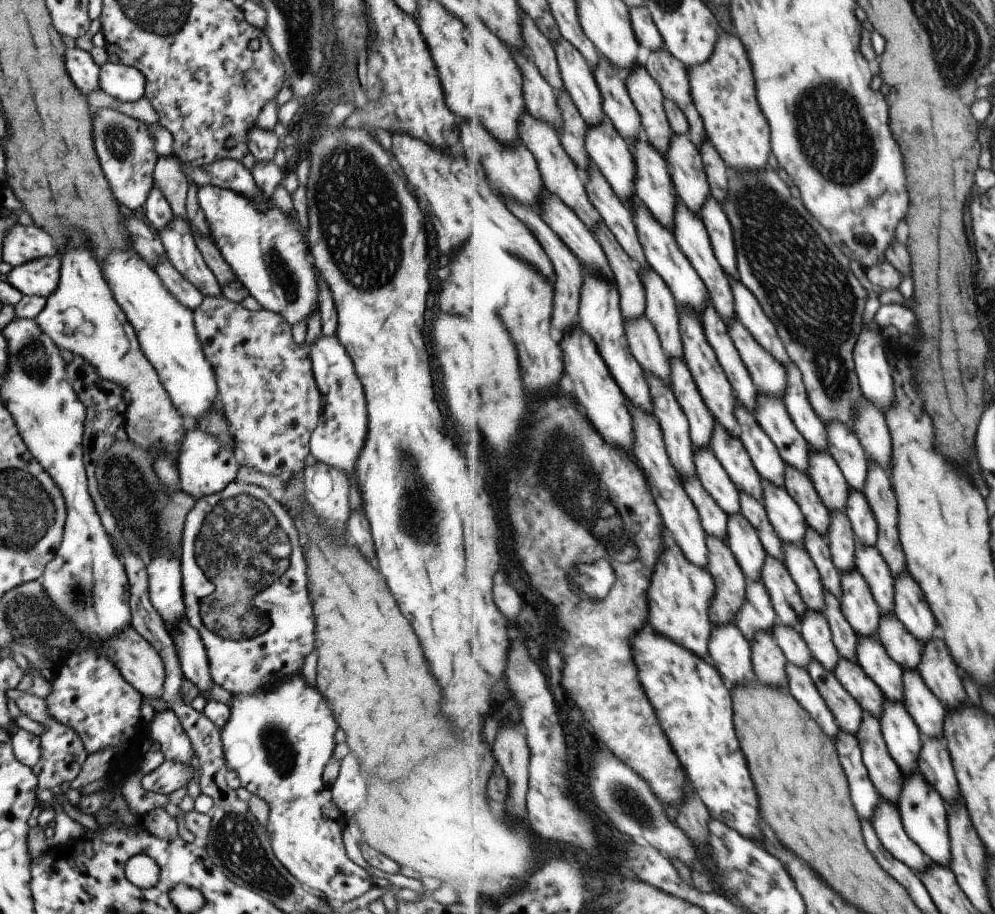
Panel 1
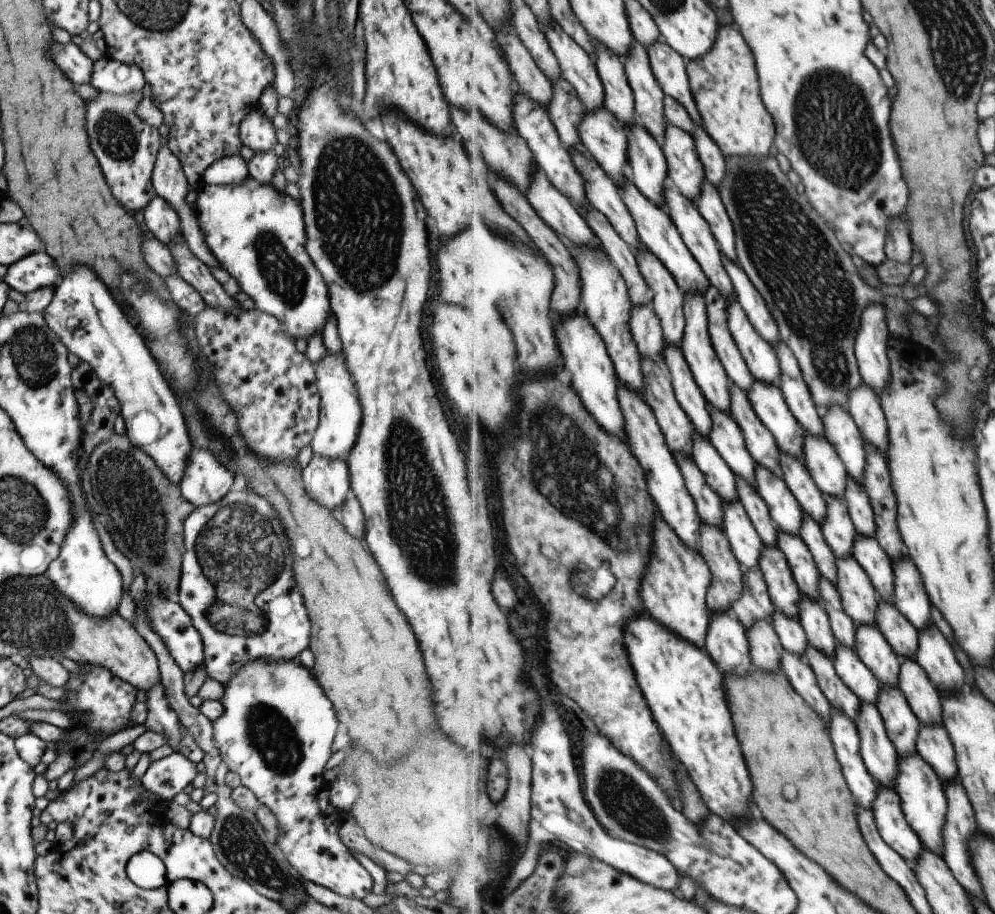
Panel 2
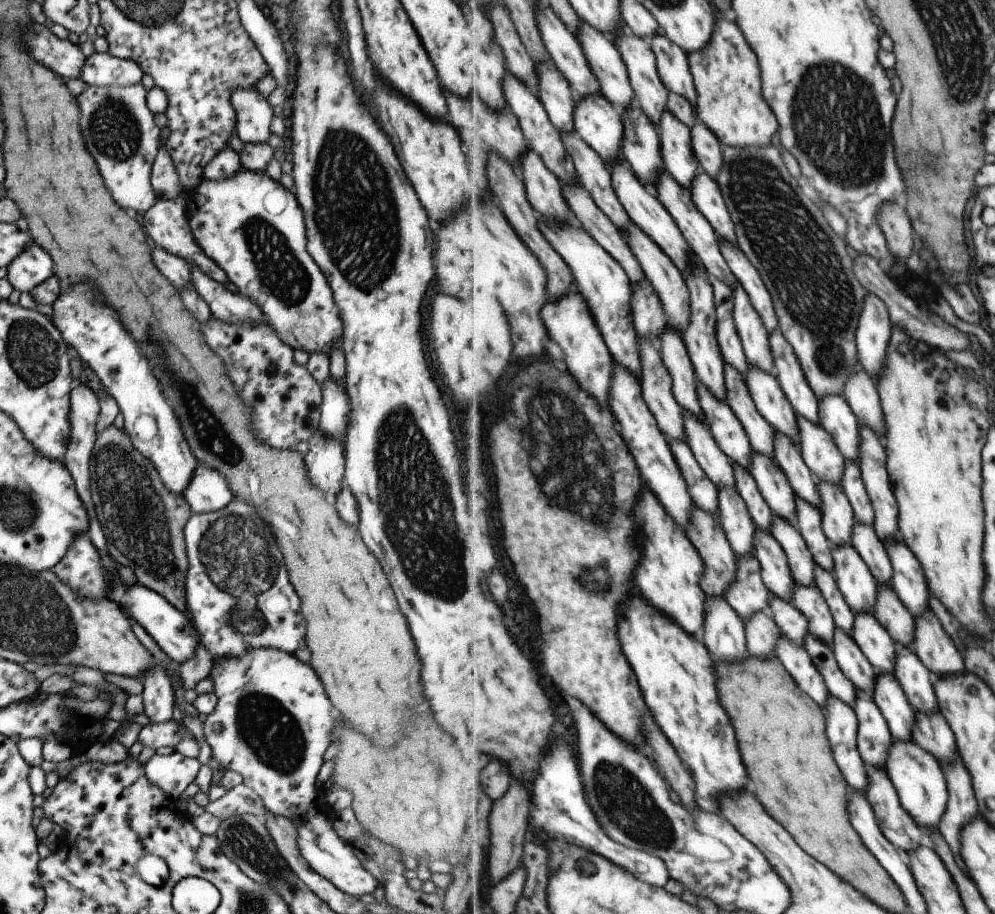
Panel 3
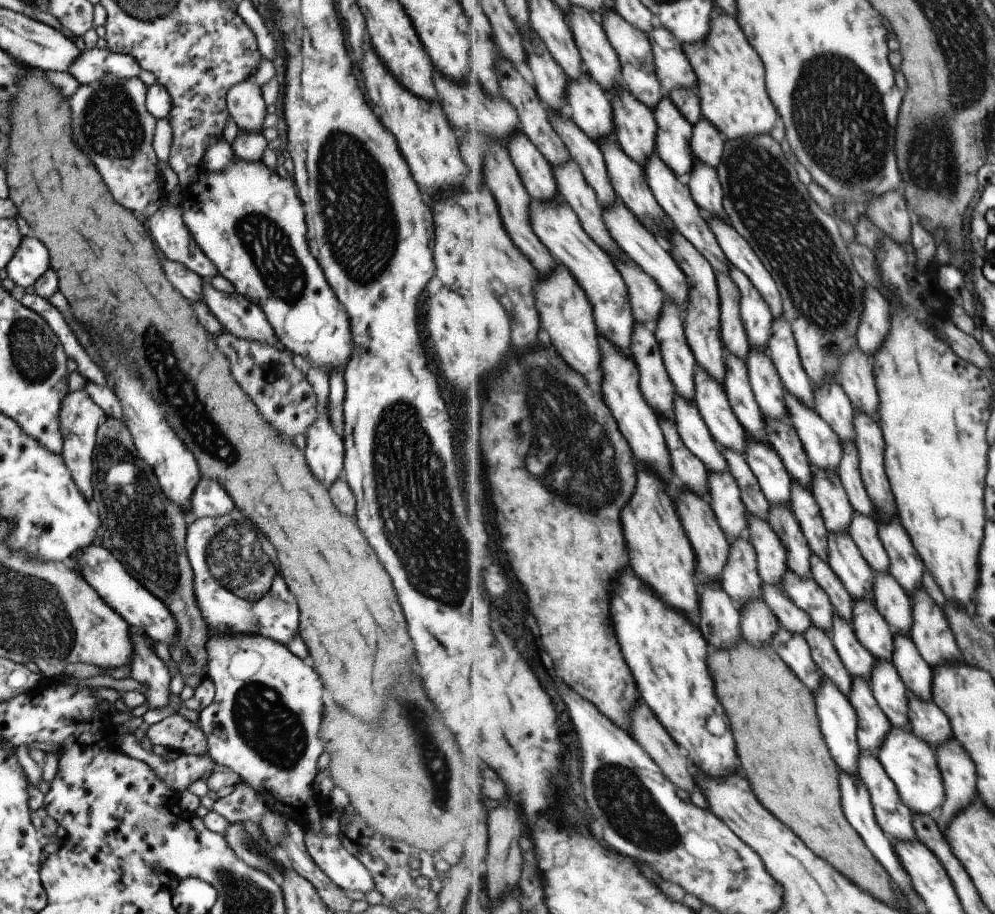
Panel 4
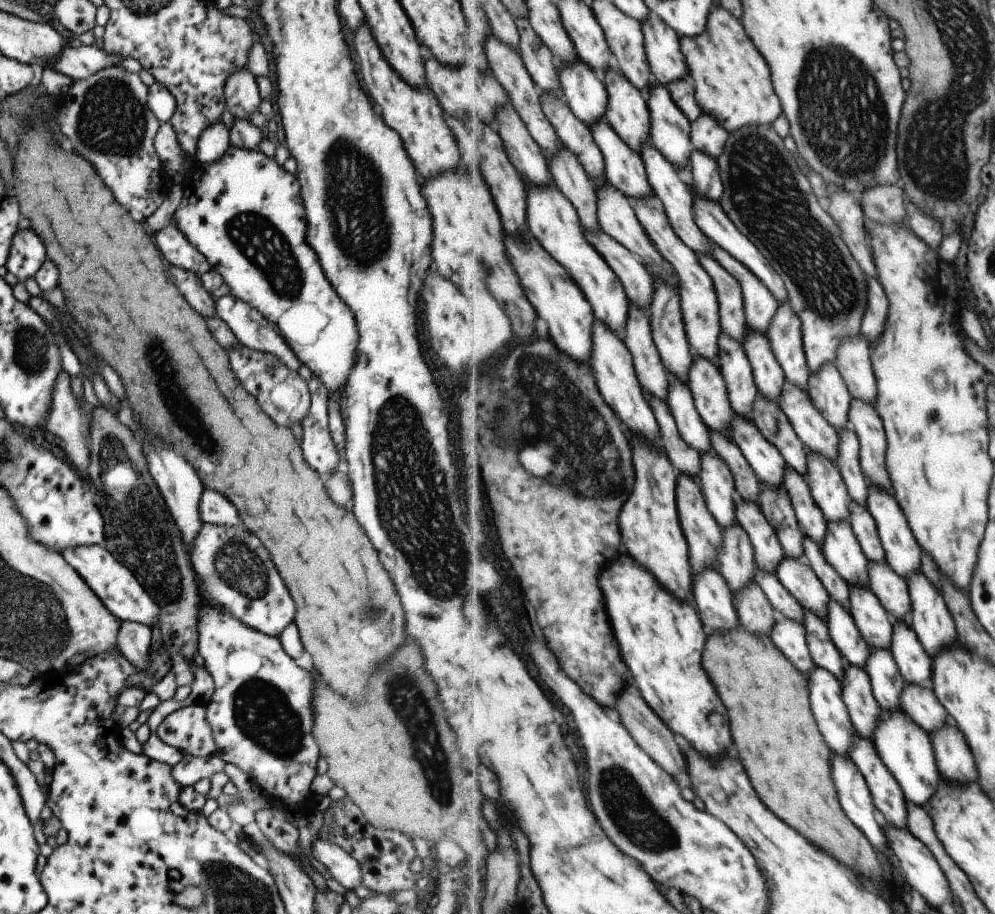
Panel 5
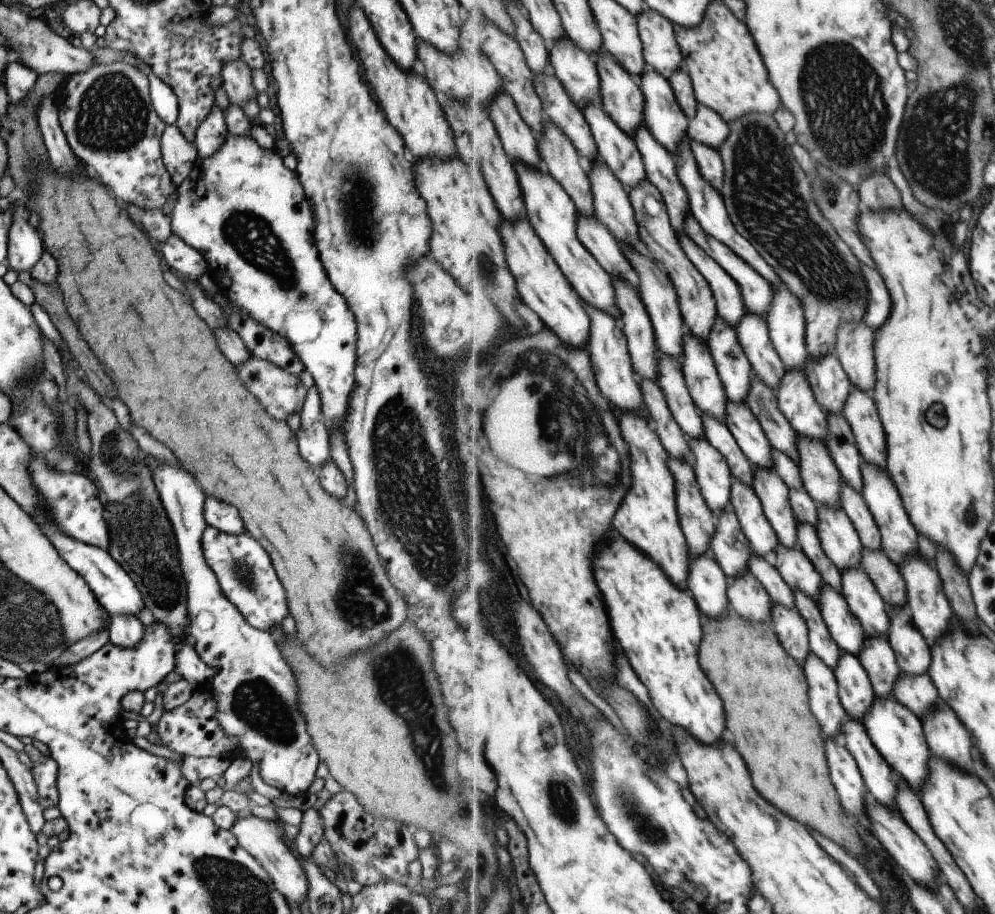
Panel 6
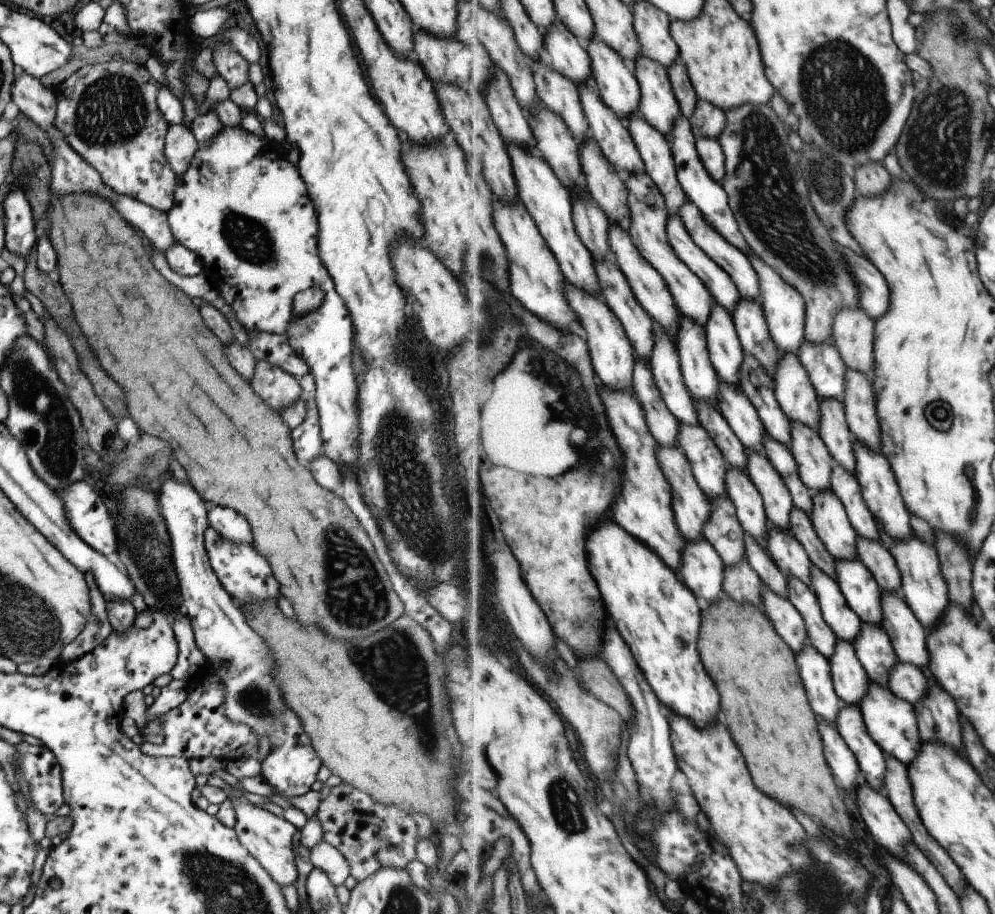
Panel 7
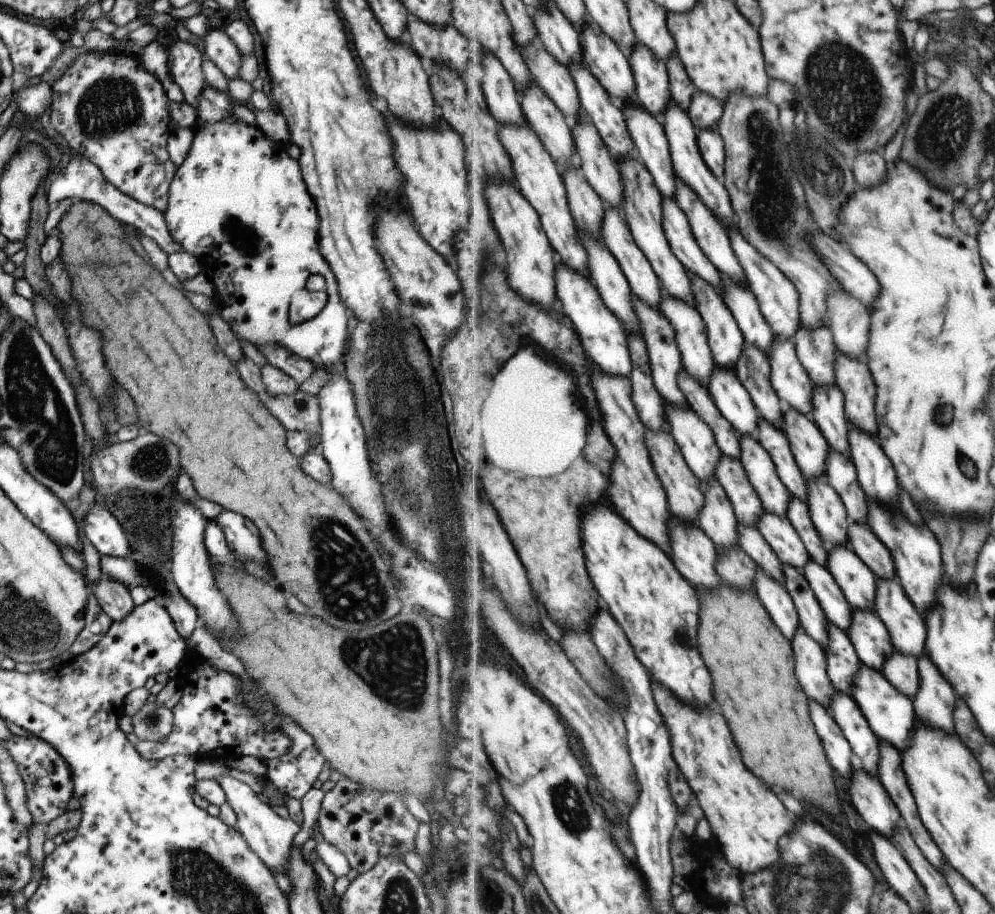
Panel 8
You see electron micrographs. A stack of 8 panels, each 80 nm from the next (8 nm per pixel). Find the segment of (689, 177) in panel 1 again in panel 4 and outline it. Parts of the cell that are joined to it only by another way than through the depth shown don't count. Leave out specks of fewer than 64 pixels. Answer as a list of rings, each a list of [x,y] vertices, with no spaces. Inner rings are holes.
[[[667,95],[654,110],[658,127],[656,154],[675,174],[691,174],[696,155],[692,148],[694,126]]]

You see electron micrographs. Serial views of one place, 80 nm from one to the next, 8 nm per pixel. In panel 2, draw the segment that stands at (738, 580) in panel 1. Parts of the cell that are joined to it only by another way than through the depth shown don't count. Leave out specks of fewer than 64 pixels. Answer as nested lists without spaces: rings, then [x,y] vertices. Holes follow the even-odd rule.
[[[704,523],[699,549],[713,575],[712,585],[708,590],[711,611],[731,611],[732,604],[745,590],[745,570],[733,552],[728,535],[721,527]]]

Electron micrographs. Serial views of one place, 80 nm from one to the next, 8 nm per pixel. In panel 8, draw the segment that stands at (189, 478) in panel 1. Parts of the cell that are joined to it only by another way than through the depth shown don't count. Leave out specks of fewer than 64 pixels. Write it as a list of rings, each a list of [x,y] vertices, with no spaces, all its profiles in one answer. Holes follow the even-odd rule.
[[[221,512],[215,518],[215,522],[221,526],[221,530],[225,534],[225,542],[237,558],[253,560],[263,566],[267,564],[265,552],[259,542],[259,532],[253,526],[253,522],[249,522],[247,518],[239,516],[239,514],[233,514],[233,512]]]

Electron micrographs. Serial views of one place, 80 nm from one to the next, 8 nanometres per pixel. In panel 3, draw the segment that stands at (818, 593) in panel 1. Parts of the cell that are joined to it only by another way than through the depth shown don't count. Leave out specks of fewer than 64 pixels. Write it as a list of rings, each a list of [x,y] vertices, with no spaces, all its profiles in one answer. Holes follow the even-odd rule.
[[[775,516],[772,533],[787,553],[794,580],[804,585],[815,585],[816,560],[799,528],[786,518]]]

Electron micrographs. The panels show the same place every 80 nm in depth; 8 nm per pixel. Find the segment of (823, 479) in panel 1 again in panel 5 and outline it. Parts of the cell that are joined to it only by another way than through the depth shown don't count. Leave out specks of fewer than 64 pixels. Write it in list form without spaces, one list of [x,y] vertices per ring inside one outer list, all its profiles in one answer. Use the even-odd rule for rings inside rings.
[[[786,380],[778,404],[807,450],[836,462],[839,456],[839,432],[813,405],[812,396]]]

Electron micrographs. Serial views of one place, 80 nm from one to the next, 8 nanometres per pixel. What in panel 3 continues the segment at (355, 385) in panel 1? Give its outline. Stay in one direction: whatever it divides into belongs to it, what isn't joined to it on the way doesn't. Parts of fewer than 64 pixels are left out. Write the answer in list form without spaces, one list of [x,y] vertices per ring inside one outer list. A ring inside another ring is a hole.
[[[331,377],[320,385],[320,391],[322,394],[322,399],[319,405],[319,416],[318,416],[318,428],[326,437],[333,437],[337,439],[341,444],[344,441],[344,430],[346,429],[346,424],[348,419],[346,416],[350,413],[348,396],[346,391],[337,387],[337,384],[334,384],[331,381]]]

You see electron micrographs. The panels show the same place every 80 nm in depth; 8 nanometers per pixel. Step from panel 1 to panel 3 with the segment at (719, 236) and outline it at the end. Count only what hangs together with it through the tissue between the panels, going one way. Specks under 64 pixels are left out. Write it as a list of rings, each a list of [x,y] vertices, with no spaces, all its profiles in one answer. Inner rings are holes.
[[[702,170],[693,181],[691,192],[695,204],[711,221],[721,240],[727,239],[737,245],[736,224],[733,222],[718,180]]]

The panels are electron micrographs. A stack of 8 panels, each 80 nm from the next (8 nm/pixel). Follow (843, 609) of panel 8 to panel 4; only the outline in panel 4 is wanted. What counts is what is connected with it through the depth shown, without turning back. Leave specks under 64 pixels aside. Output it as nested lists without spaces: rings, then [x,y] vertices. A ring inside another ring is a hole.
[[[837,612],[834,616],[832,639],[851,676],[869,679],[877,658],[857,638],[854,624]]]

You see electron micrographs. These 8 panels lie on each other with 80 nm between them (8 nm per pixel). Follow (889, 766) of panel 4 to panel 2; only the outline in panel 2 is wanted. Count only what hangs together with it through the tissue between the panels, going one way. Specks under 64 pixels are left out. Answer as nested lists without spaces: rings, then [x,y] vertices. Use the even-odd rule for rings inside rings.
[[[919,753],[912,754],[911,756],[902,756],[902,758],[898,754],[898,771],[894,786],[900,794],[904,813],[913,830],[916,830],[917,834],[921,837],[921,842],[924,844],[925,849],[944,856],[944,826],[946,814],[948,813],[948,795],[940,774]]]

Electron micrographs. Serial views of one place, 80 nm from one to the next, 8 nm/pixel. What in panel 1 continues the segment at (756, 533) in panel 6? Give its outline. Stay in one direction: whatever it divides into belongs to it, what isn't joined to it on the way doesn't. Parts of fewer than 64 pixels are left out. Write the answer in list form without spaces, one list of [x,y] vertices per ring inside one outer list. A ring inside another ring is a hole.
[[[768,555],[762,580],[778,614],[779,623],[799,628],[808,606],[786,564]]]

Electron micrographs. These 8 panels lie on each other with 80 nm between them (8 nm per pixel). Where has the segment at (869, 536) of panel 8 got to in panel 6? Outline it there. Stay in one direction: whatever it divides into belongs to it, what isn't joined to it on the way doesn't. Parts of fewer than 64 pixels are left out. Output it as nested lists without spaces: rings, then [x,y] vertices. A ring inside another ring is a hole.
[[[885,548],[864,550],[862,569],[867,572],[889,608],[907,607],[908,594],[906,580],[896,562],[886,553]]]

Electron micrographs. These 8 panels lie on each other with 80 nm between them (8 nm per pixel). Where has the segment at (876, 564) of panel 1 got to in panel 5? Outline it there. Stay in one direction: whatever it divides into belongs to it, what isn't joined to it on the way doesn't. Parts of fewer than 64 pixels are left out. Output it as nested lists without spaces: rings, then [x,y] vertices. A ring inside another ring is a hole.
[[[852,501],[849,510],[851,510],[850,522],[853,532],[860,540],[865,556],[871,563],[885,562],[887,558],[886,551],[881,543],[875,518],[871,515],[868,507]]]

